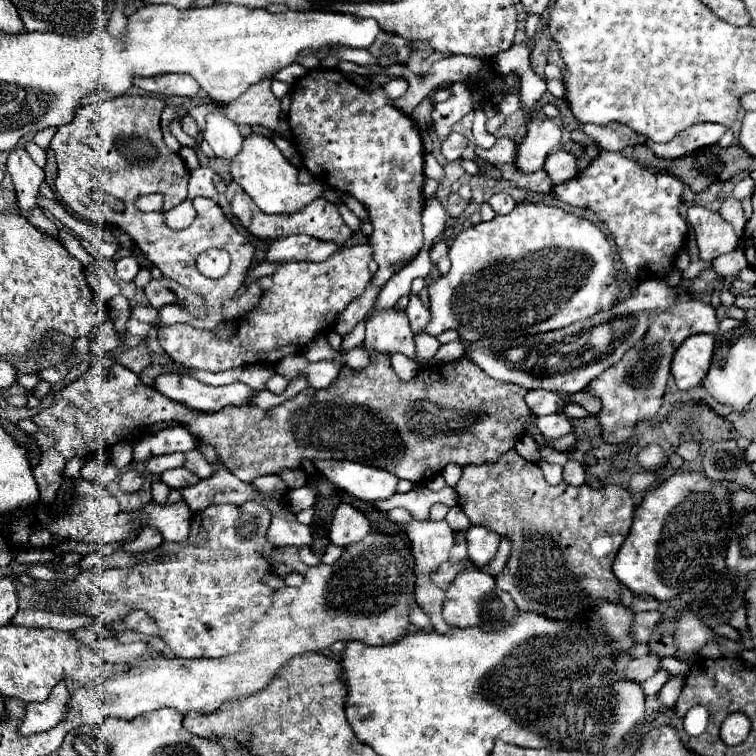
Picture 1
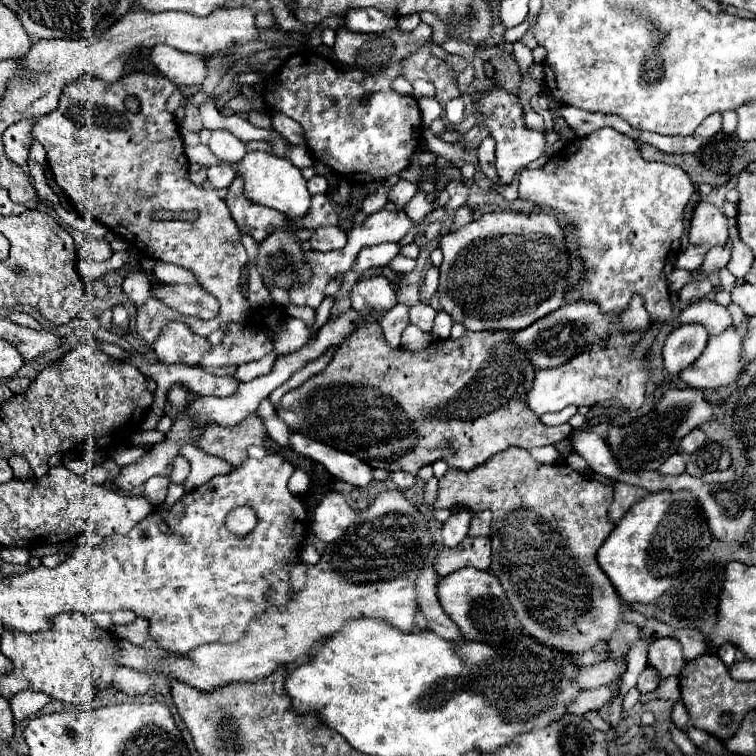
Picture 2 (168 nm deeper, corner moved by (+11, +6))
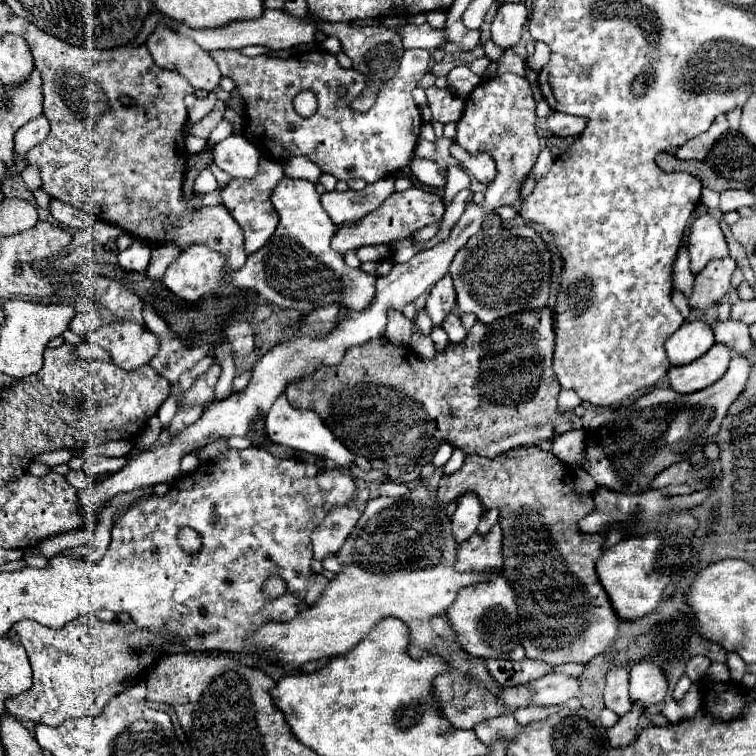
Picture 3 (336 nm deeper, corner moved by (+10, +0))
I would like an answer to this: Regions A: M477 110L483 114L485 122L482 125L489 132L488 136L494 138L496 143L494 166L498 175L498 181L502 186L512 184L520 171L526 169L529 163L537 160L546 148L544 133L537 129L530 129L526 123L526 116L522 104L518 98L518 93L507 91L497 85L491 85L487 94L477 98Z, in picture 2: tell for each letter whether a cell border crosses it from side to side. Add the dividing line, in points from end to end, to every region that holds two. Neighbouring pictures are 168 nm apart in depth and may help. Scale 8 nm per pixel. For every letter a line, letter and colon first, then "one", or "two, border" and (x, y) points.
A: one

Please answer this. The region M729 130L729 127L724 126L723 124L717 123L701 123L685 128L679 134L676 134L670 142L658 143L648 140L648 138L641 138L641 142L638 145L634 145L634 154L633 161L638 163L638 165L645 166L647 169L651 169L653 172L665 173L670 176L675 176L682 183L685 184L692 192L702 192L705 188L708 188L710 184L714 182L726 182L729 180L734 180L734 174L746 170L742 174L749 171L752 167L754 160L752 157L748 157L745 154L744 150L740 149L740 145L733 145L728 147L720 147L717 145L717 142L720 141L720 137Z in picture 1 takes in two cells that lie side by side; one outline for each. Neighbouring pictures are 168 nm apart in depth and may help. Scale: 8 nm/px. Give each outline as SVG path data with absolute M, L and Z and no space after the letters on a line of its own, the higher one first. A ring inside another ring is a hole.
M701 123L685 128L676 134L670 142L658 143L641 138L641 142L652 150L658 158L680 158L681 156L697 152L707 146L712 146L720 141L720 137L729 130L729 127L717 123Z
M640 142L638 145L634 145L633 161L638 165L645 166L647 169L651 169L653 172L665 173L670 176L675 176L682 183L685 184L692 192L702 192L705 188L708 188L710 184L714 182L726 182L734 180L734 174L746 170L742 174L749 171L752 167L754 160L752 157L748 157L744 150L740 149L740 145L733 145L728 147L720 147L717 144L707 146L702 149L698 149L697 152L681 156L680 158L658 158L649 150L646 145Z

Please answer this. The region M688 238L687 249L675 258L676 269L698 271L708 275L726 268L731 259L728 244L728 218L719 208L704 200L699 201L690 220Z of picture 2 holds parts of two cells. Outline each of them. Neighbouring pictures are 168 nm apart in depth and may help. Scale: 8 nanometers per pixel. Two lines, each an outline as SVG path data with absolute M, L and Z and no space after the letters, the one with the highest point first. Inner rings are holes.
M704 200L698 202L690 220L688 246L675 258L676 269L698 271L708 250L728 243L728 218Z
M728 243L724 246L717 246L708 250L703 264L698 268L698 272L703 272L708 275L711 272L721 271L726 268L727 263L731 259L731 250Z

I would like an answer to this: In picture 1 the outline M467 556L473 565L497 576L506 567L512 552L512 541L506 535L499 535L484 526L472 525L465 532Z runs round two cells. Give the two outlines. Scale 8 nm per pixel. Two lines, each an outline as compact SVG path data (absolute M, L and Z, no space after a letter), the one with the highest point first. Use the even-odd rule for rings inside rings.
M472 525L465 532L467 556L473 565L486 570L496 557L501 535L484 526Z
M501 535L500 542L498 544L498 551L494 560L489 568L489 572L491 576L497 576L502 572L502 569L506 567L508 563L508 559L510 559L512 552L512 541L510 541L510 537L506 535Z

